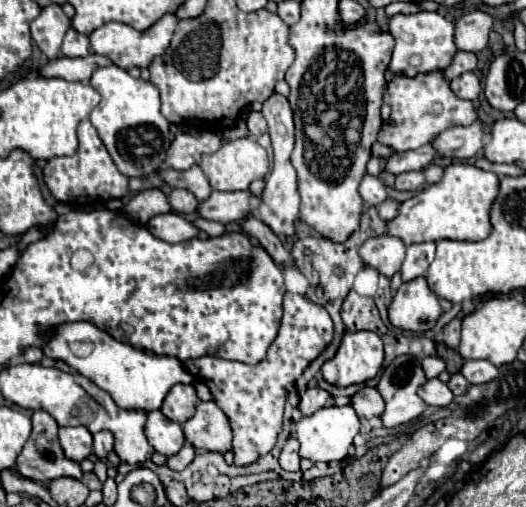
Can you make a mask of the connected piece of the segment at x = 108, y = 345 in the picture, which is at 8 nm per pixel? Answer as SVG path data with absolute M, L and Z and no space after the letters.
M72 322L52 328L48 342L42 346L44 356L66 362L72 370L90 378L98 388L106 390L120 408L136 410L158 410L164 396L174 384L190 384L194 378L182 368L182 362L170 356L158 356L152 352L142 352L130 344L112 338L108 332L100 330L92 322Z

